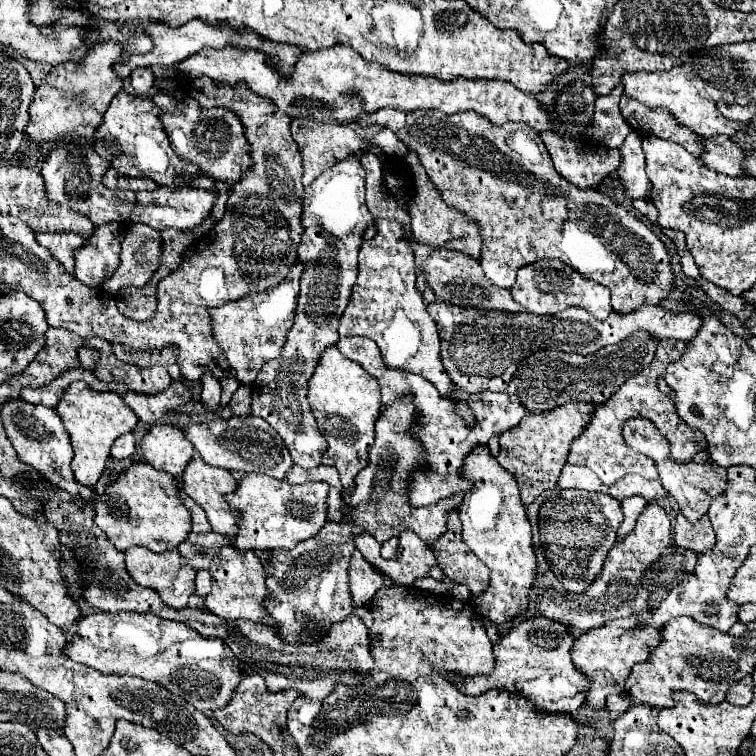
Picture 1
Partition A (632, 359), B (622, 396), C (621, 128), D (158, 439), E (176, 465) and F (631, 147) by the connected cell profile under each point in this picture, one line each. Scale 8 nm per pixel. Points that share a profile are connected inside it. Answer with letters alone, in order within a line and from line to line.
A
B
C
D E
F

